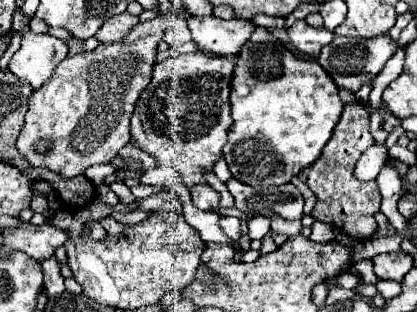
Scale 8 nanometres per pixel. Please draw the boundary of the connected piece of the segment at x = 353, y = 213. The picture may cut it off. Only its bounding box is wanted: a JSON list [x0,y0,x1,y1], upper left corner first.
[298,103,382,239]

